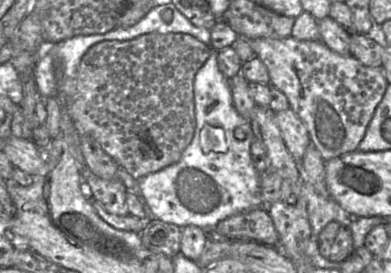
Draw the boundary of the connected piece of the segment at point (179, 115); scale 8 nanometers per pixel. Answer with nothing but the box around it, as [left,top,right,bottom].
[70,33,211,179]

